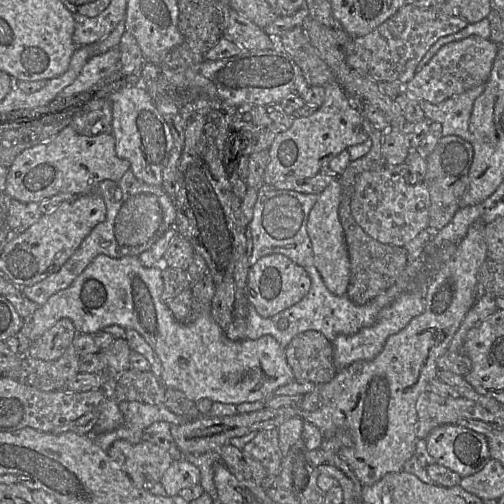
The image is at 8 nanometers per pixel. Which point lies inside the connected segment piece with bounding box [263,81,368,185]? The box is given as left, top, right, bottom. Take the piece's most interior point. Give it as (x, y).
(303, 150)

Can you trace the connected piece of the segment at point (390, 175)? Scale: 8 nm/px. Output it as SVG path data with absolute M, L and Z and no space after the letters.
M407 163L385 166L380 170L361 173L355 182L351 198L351 212L358 225L372 238L381 243L402 246L416 238L429 227L430 194L423 182L410 183L412 171Z

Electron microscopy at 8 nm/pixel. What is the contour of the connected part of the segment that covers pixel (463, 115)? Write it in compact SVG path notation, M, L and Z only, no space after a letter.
M480 84L438 104L424 100L420 100L419 104L429 121L442 125L443 136L456 135L472 144L472 133L469 128L470 116L475 100L484 89L485 84Z

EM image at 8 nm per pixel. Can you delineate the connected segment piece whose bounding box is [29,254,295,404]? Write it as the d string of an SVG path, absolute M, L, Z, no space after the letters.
M99 254L67 288L54 293L44 305L38 306L30 318L29 339L31 342L37 340L62 318L70 319L78 333L92 334L110 325L136 330L161 362L162 384L180 390L194 402L205 398L225 404L267 400L277 388L295 380L286 359L285 348L274 337L265 335L256 340L233 341L215 322L210 312L199 313L188 321L178 321L161 298L163 290L162 266L145 267L138 256L112 258Z

